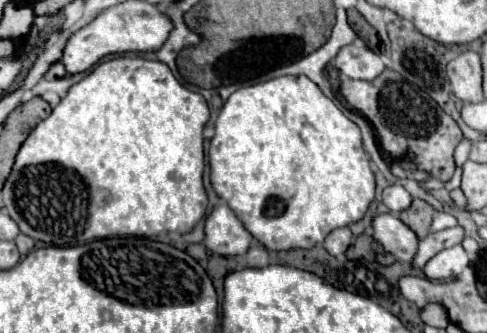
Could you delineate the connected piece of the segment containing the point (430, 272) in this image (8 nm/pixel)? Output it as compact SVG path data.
M454 245L450 249L442 249L436 253L426 265L424 265L424 275L432 281L444 281L452 279L462 273L462 269L468 265L468 255L462 249L462 245Z

